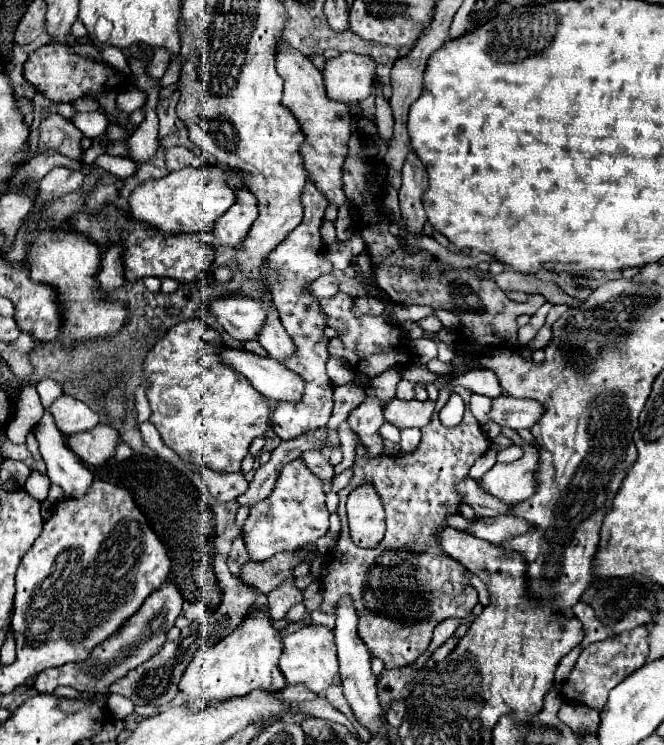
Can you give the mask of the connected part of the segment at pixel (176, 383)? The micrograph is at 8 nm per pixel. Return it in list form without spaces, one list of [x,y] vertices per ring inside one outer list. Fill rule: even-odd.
[[[186,320],[178,326],[170,328],[162,340],[148,352],[144,360],[146,380],[150,382],[148,388],[148,402],[152,408],[150,422],[158,428],[164,444],[172,448],[184,462],[214,470],[214,472],[240,472],[240,462],[248,454],[248,448],[254,438],[264,436],[268,430],[268,402],[266,398],[256,392],[248,380],[234,370],[226,368],[220,362],[220,334],[202,320]]]

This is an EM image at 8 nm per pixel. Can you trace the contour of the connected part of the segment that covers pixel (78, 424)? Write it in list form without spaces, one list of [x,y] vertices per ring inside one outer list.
[[[66,394],[58,396],[52,404],[50,404],[50,414],[54,416],[56,426],[64,432],[64,434],[74,434],[74,432],[86,432],[90,428],[94,428],[98,424],[98,414],[94,410],[90,410],[84,402],[70,398]]]

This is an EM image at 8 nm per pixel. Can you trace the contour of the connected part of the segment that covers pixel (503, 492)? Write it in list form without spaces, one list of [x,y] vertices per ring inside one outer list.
[[[502,428],[502,434],[512,438],[514,444],[522,446],[524,456],[510,464],[494,464],[478,482],[484,488],[484,492],[500,498],[506,504],[516,504],[530,498],[532,492],[536,490],[534,474],[536,474],[538,456],[536,448],[528,442],[522,442],[514,430]]]

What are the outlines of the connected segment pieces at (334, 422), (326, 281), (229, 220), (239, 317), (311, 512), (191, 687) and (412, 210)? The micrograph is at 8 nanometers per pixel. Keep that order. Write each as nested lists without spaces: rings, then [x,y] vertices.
[[[346,384],[346,386],[334,388],[334,408],[332,408],[332,416],[326,424],[326,438],[324,438],[326,448],[340,446],[338,426],[340,426],[340,422],[344,422],[350,416],[350,412],[354,408],[358,408],[364,402],[364,396],[366,396],[366,390],[362,386]]]
[[[332,274],[320,276],[320,278],[312,284],[310,290],[312,290],[312,294],[314,294],[318,300],[322,300],[322,298],[332,298],[332,294],[338,292],[338,280],[336,280],[336,276],[332,276]]]
[[[238,186],[234,206],[228,212],[224,212],[220,220],[216,220],[216,226],[212,232],[214,234],[212,244],[216,248],[218,246],[232,246],[232,248],[238,246],[246,238],[256,216],[258,216],[256,196],[250,190]]]
[[[242,296],[216,298],[212,302],[212,312],[220,326],[236,340],[254,340],[266,320],[260,302]]]
[[[302,458],[286,464],[278,474],[272,494],[260,504],[250,506],[250,516],[244,522],[244,544],[252,562],[264,562],[278,552],[294,552],[312,546],[328,532],[330,512],[324,502],[320,478],[316,478]]]
[[[252,612],[236,632],[212,648],[200,650],[190,662],[180,678],[180,694],[184,696],[184,704],[190,712],[200,712],[210,702],[246,696],[256,688],[264,692],[282,692],[286,682],[278,670],[280,652],[280,634],[274,630],[270,616],[264,612]]]
[[[414,152],[408,154],[402,170],[402,188],[400,188],[400,210],[410,234],[424,234],[426,212],[422,206],[422,194],[428,188],[428,174],[424,164]]]

